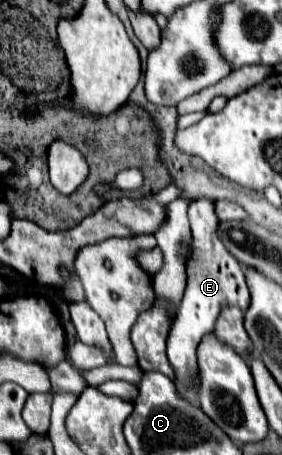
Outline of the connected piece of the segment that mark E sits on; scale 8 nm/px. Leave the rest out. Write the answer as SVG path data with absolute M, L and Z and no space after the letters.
M194 198L188 206L188 218L192 226L192 254L188 260L188 288L184 292L178 318L172 324L168 334L168 360L174 368L174 384L178 394L196 404L196 346L200 344L202 336L212 330L218 312L224 306L238 306L242 312L250 304L250 292L244 280L244 272L240 262L222 246L216 228L218 218L214 214L214 202L210 198Z

